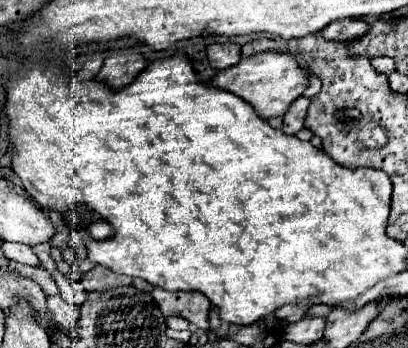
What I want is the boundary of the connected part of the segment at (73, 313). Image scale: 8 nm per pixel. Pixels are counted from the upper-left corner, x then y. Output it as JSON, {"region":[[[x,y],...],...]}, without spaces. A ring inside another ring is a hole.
{"region":[[[50,296],[46,300],[46,306],[48,306],[48,310],[50,310],[50,314],[52,314],[52,318],[60,330],[72,330],[78,326],[80,312],[74,306],[66,304],[62,300],[62,296]]]}

